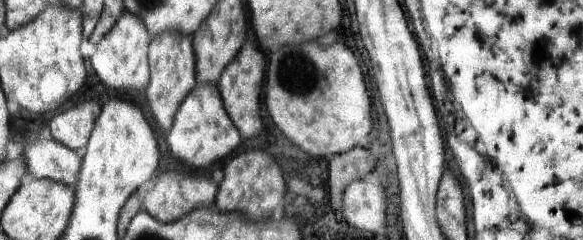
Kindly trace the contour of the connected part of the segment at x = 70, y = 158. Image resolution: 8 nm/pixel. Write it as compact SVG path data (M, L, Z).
M52 137L42 138L25 147L22 158L32 178L45 178L75 187L82 162L81 153Z

